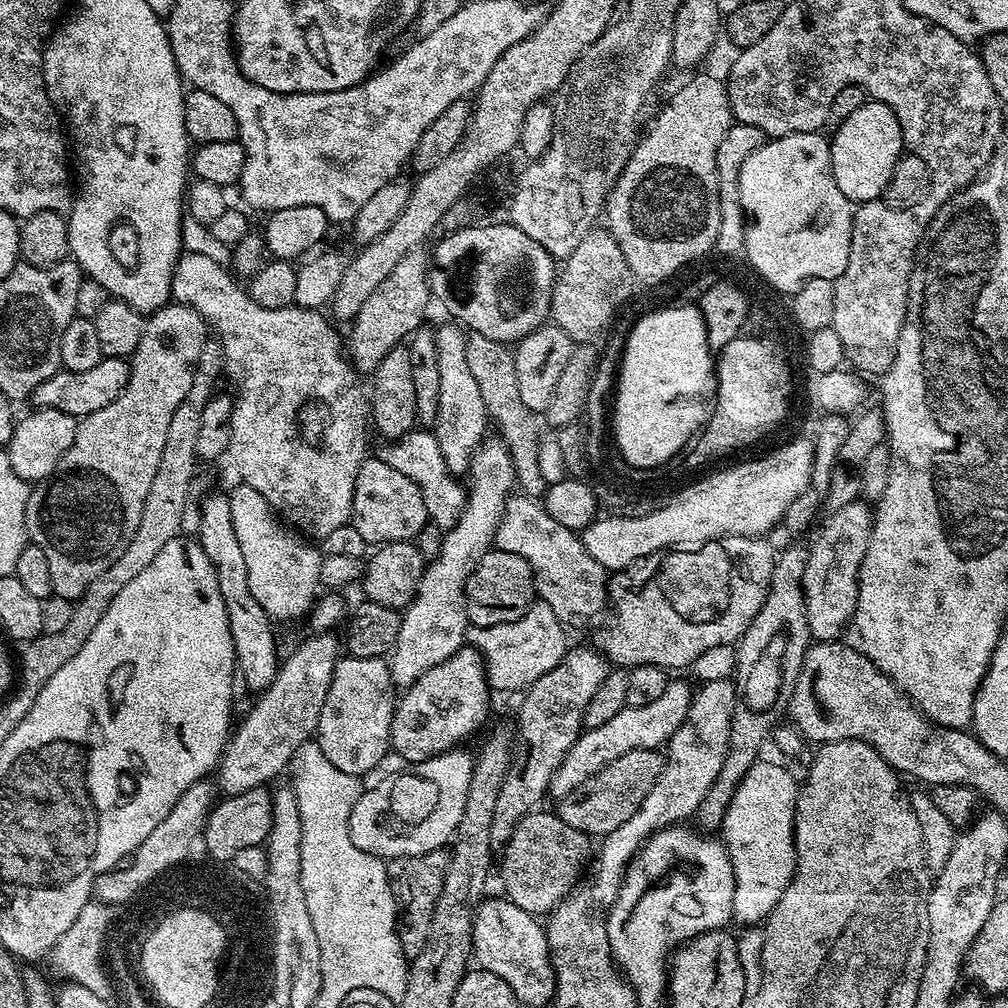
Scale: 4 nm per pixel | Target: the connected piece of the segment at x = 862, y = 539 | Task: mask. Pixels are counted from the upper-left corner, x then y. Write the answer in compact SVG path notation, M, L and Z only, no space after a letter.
M859 500L848 504L842 511L831 513L827 519L827 526L809 545L806 570L803 572L808 625L813 639L819 643L837 641L855 617L861 562L869 546L874 512L869 503Z

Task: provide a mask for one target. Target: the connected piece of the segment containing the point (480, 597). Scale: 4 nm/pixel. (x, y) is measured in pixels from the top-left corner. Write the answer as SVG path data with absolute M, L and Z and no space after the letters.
M489 550L470 574L464 591L469 625L489 628L499 624L512 624L537 599L536 580L532 577L532 568L518 554Z

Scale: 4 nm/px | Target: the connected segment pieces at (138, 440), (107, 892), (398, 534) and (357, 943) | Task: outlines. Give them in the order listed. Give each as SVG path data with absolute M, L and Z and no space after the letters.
M169 302L156 312L151 313L144 326L142 342L138 342L136 351L130 357L130 375L122 394L118 394L118 398L114 398L114 402L110 402L110 406L102 406L102 410L94 410L94 414L83 417L77 423L74 442L70 446L70 450L66 450L62 462L58 462L58 466L47 480L39 481L29 491L26 514L24 515L26 536L31 543L42 546L42 550L46 553L46 563L50 566L50 579L54 582L55 595L73 602L79 600L84 595L86 586L90 586L90 582L94 582L94 578L98 578L98 574L110 570L110 566L114 566L114 558L118 558L118 554L122 554L122 550L126 550L126 546L130 546L130 538L134 538L134 530L138 530L138 522L142 518L142 506L147 492L150 491L150 482L154 482L154 474L158 474L158 462L162 462L162 446L166 446L166 433L170 427L170 418L174 418L174 410L178 410L178 406L182 406L182 398L186 398L186 394L190 391L190 382L194 382L198 354L202 354L202 346L209 338L208 325L190 306Z
M205 778L202 780L194 780L189 783L188 787L181 791L178 802L172 804L170 814L166 814L166 818L162 818L162 822L158 822L158 826L154 826L154 830L150 830L150 835L147 836L146 842L141 848L136 849L136 857L132 867L126 870L118 870L113 868L110 872L103 872L100 876L96 877L95 886L100 889L100 894L106 900L124 900L126 896L131 896L132 892L139 888L140 884L148 880L149 876L158 876L158 872L172 870L175 864L180 864L188 856L188 851L192 848L192 843L197 843L198 837L204 831L204 822L208 819L208 813L214 807L214 799L212 800L212 788L214 792L214 784L211 779Z
M379 458L363 460L355 465L350 480L354 486L350 522L370 546L415 541L419 532L430 523L426 502L422 502L422 490L418 490L418 486L410 482L406 474L394 470L394 466L386 466L386 462Z
M315 739L307 740L305 744L298 746L298 750L294 750L294 758L289 762L286 772L287 775L292 775L290 786L294 790L294 798L298 798L298 812L301 822L302 888L304 888L304 894L306 895L306 905L310 913L310 919L316 918L316 920L312 920L312 925L314 925L314 928L318 928L317 934L324 936L324 942L328 942L328 946L338 948L338 952L342 952L342 970L346 970L346 972L342 972L342 976L346 978L346 974L348 974L348 986L350 986L350 982L352 982L358 989L378 990L380 994L384 994L386 998L390 998L392 1003L399 1004L405 996L406 978L408 977L408 960L400 946L398 909L396 907L396 900L393 897L392 883L388 876L387 863L381 857L362 851L360 848L354 846L353 840L349 836L348 824L350 810L354 810L354 802L358 802L358 798L360 797L362 791L361 777L351 776L350 774L345 774L342 770L338 770L338 766L334 766L334 762L330 762L330 758L326 758L326 754L322 754L322 750Z

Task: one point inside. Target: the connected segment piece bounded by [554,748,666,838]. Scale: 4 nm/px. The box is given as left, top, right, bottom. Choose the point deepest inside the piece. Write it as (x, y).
(609, 797)

